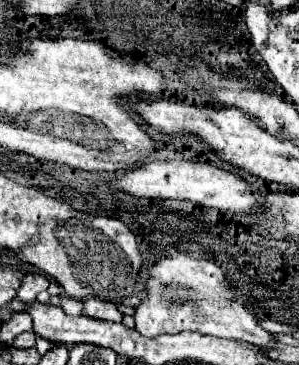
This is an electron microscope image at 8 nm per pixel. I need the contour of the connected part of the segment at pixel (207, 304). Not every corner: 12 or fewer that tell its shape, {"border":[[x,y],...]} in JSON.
{"border":[[172,253],[148,267],[144,337],[200,331],[268,349],[222,269]]}

